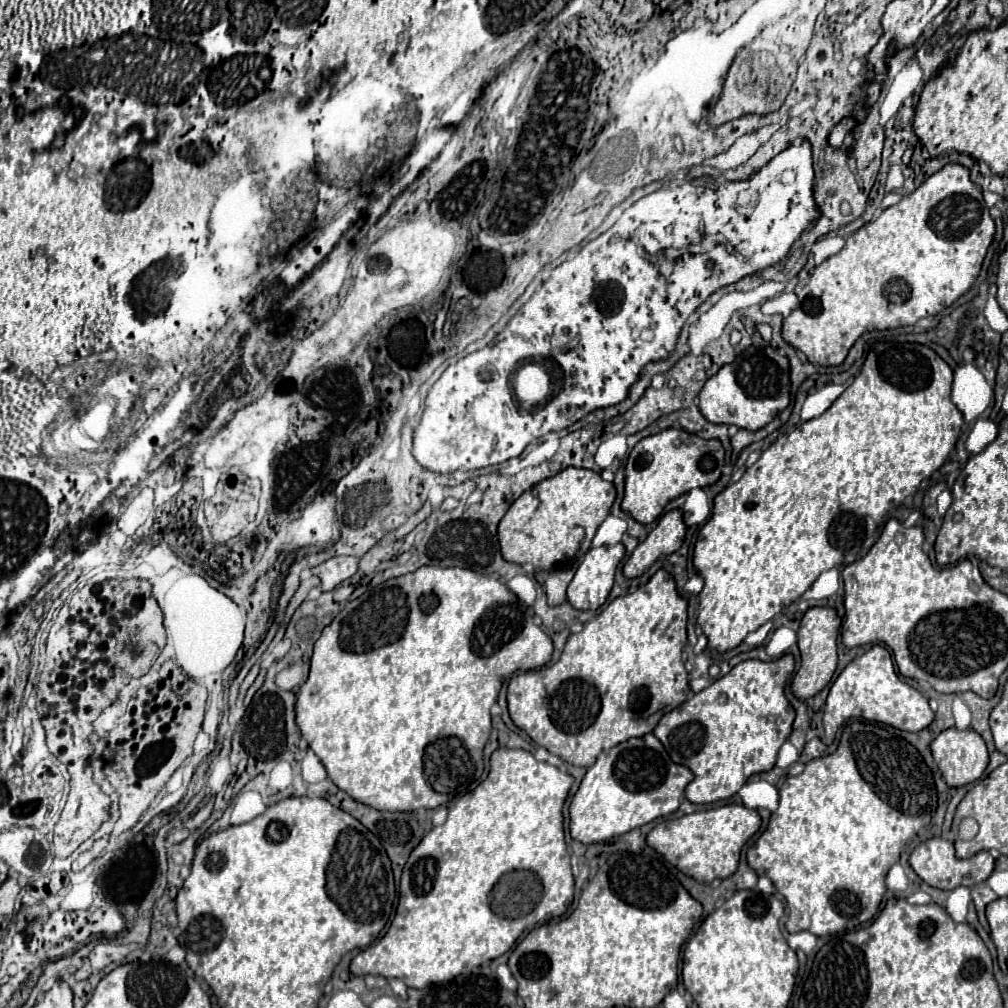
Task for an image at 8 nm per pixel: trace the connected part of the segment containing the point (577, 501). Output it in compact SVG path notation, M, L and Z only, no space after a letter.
M567 467L567 469L559 471L553 477L539 481L529 491L525 491L521 497L517 497L513 501L513 505L509 507L509 511L505 513L505 517L499 521L497 537L499 537L499 547L501 547L503 559L507 563L517 563L517 565L531 563L533 567L537 567L541 571L551 569L553 565L557 565L561 561L573 559L575 553L581 547L581 541L589 533L595 533L597 527L603 523L603 519L607 517L613 501L615 501L615 487L613 487L613 483L603 481L599 473L589 471L589 469Z

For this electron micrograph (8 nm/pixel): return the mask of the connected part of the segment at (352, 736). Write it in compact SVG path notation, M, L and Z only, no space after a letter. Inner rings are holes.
M429 565L419 567L415 573L389 579L369 589L355 601L349 601L343 607L343 611L331 621L331 625L323 629L321 637L315 641L311 671L307 681L299 687L299 695L295 703L295 723L303 739L307 741L307 745L325 765L329 779L349 797L377 811L417 811L421 807L435 809L471 791L483 775L481 755L491 733L489 709L497 701L503 679L511 677L511 673L531 671L545 665L553 653L553 643L549 635L545 635L541 627L533 623L533 619L525 613L525 609L527 609L525 603L521 603L499 579L491 579L469 569L459 569L459 567L443 569L443 567L429 567Z

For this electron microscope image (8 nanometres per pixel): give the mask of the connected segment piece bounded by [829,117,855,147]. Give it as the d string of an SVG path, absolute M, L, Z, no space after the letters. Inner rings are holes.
M849 117L849 119L843 119L839 125L835 125L833 127L833 131L831 131L831 135L829 135L829 143L833 145L833 147L843 147L843 141L845 141L845 137L849 135L849 131L853 129L853 119Z

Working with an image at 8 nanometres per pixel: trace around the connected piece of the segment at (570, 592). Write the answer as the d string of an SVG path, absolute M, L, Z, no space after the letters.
M621 543L589 549L573 581L567 587L567 601L581 611L599 609L609 597L615 569L623 555L625 547Z

